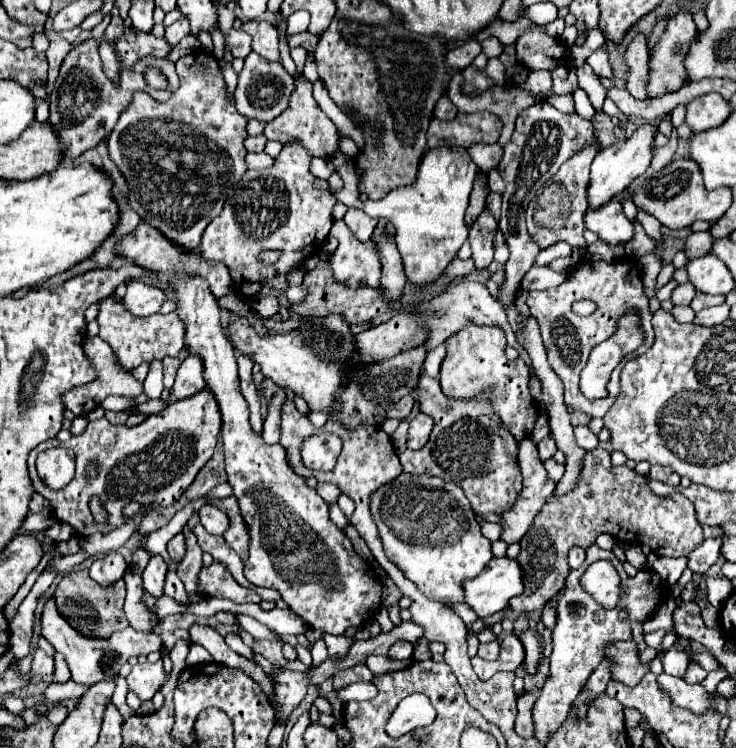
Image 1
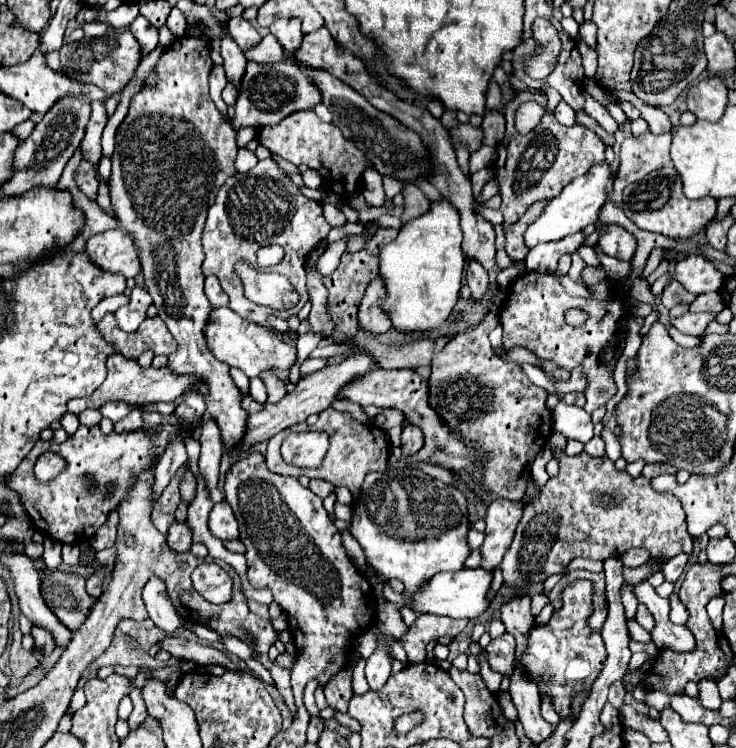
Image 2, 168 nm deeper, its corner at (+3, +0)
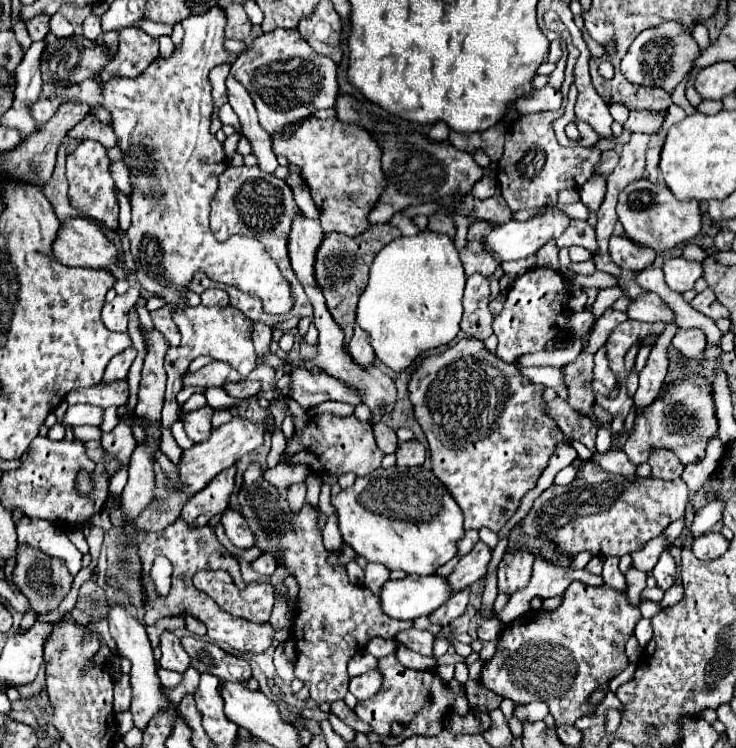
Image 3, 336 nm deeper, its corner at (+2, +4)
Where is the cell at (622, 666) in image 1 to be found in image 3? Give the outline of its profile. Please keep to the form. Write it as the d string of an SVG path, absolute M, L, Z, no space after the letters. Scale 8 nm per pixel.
M580 581L570 583L564 591L564 601L556 611L528 611L520 619L504 627L496 655L484 663L480 681L494 693L512 699L516 705L532 701L544 701L556 719L556 727L572 725L578 717L590 713L594 707L586 703L590 693L600 685L608 683L620 671L626 669L628 659L624 655L624 643L632 635L636 623L642 619L638 607L628 605L626 597L618 591L602 585L590 587Z

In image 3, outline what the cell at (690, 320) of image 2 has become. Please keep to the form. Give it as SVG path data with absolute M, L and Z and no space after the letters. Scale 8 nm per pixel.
M644 293L640 297L636 297L626 315L630 319L636 319L636 321L648 321L648 323L656 323L656 321L662 321L662 323L676 323L676 315L672 315L672 309L654 293Z

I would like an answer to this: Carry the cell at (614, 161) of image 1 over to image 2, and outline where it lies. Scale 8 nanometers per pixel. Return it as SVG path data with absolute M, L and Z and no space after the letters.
M599 163L595 167L591 167L591 171L587 175L581 175L579 179L573 179L559 197L551 199L547 203L547 207L543 209L543 213L525 229L523 239L525 239L525 247L533 249L539 243L549 243L549 241L559 241L567 235L573 235L577 231L581 231L583 227L587 227L589 223L597 221L597 213L601 209L601 205L607 201L607 183L611 183L613 179L613 169L609 167L609 163Z

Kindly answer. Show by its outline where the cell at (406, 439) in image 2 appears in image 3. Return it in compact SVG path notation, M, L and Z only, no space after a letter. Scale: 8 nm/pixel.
M418 439L412 441L404 441L398 445L396 457L398 457L398 465L400 467L410 467L410 465L422 465L424 463L424 445Z

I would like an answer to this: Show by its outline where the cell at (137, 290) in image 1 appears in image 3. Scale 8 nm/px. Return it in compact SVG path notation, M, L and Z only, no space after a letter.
M130 287L126 295L118 295L112 303L106 303L102 309L102 323L112 331L128 329L128 313L140 297L140 289Z

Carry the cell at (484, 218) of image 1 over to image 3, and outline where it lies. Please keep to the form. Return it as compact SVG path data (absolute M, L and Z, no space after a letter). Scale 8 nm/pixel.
M470 275L464 291L464 317L460 323L466 335L484 341L492 333L492 313L488 309L490 299L488 277Z

